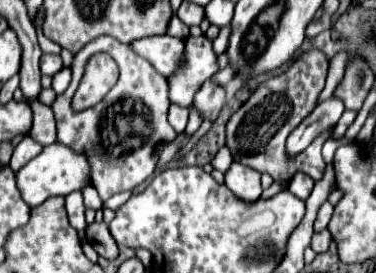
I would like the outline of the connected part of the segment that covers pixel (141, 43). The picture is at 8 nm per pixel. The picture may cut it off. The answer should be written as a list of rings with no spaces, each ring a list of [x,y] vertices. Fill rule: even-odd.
[[[143,37],[137,41],[131,41],[129,47],[149,59],[149,63],[157,69],[157,73],[161,75],[171,75],[177,67],[177,63],[183,57],[183,49],[185,49],[185,41],[183,39],[175,39],[175,37]]]

